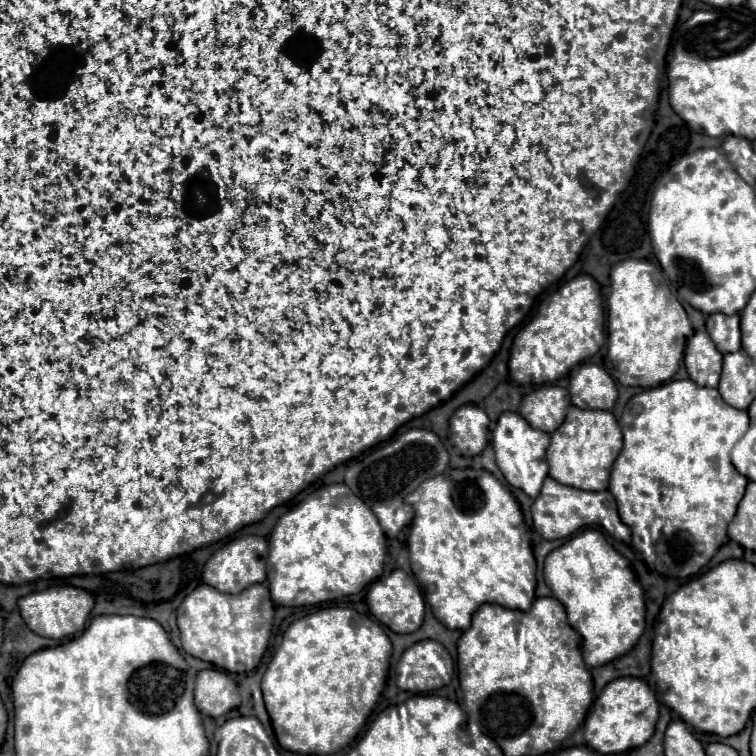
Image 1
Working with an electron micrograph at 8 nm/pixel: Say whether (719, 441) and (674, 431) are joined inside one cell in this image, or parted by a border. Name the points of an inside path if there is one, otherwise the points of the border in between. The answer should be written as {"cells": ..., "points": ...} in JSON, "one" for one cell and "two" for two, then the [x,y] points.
{"cells":"one","points":[[701,434]]}

